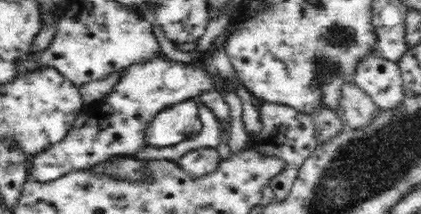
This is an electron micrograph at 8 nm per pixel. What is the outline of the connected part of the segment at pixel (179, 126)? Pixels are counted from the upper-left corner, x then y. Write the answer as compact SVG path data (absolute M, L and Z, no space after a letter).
M192 99L163 109L144 128L146 146L170 148L194 137L201 128L198 103Z

